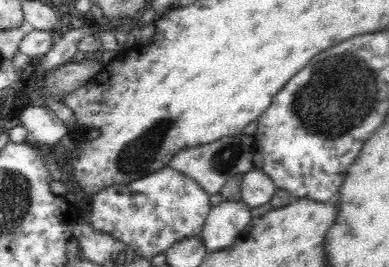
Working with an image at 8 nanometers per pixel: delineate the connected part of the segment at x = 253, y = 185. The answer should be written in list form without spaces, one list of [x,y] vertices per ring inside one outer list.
[[[253,169],[244,173],[240,193],[242,201],[253,210],[265,202],[271,200],[275,194],[275,183],[267,176],[265,172],[259,169]]]

